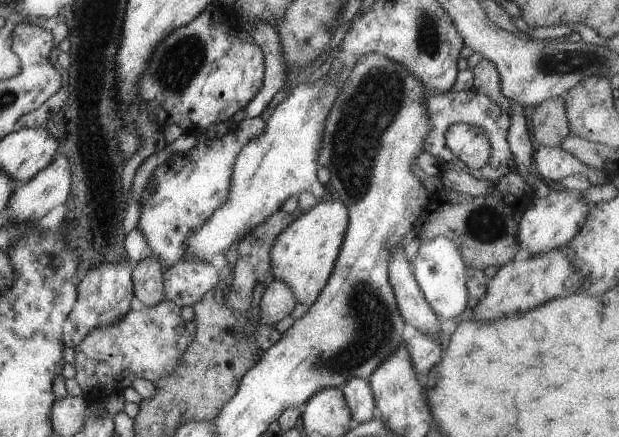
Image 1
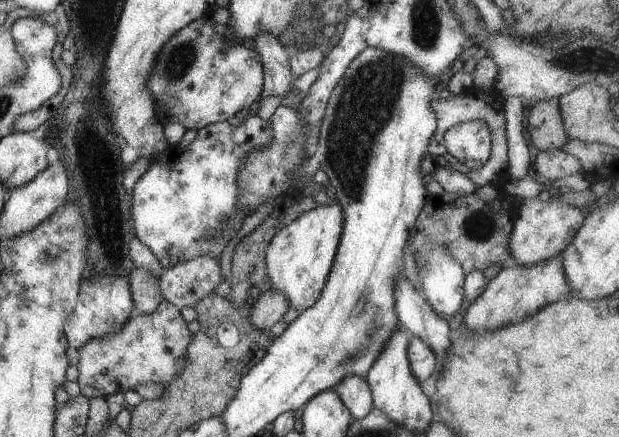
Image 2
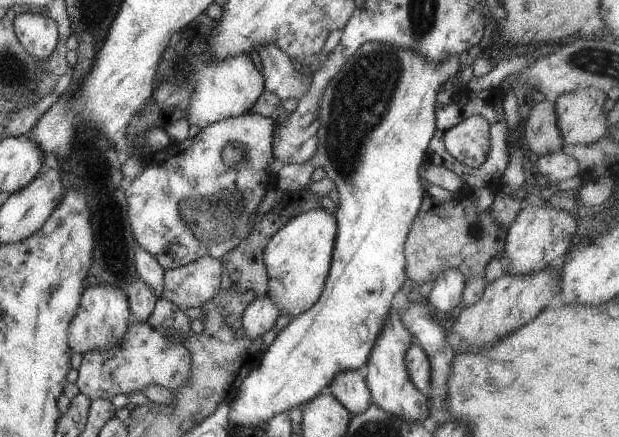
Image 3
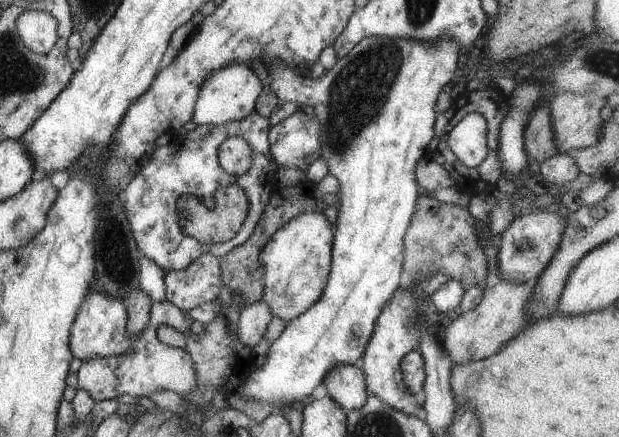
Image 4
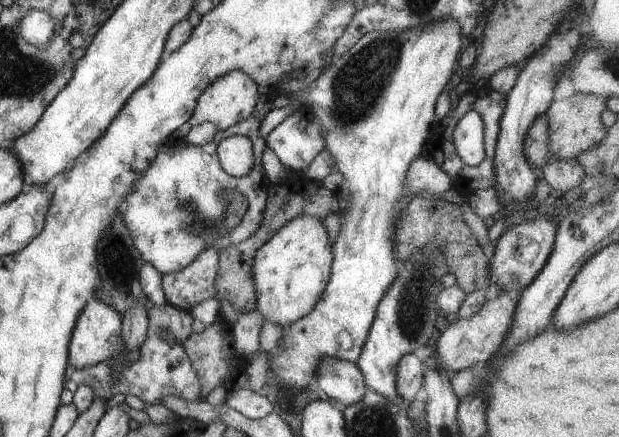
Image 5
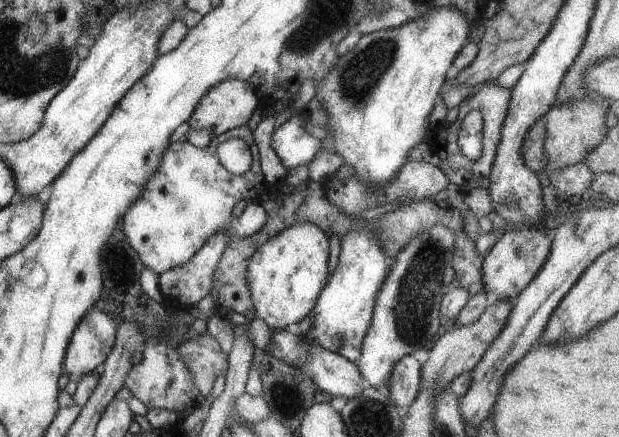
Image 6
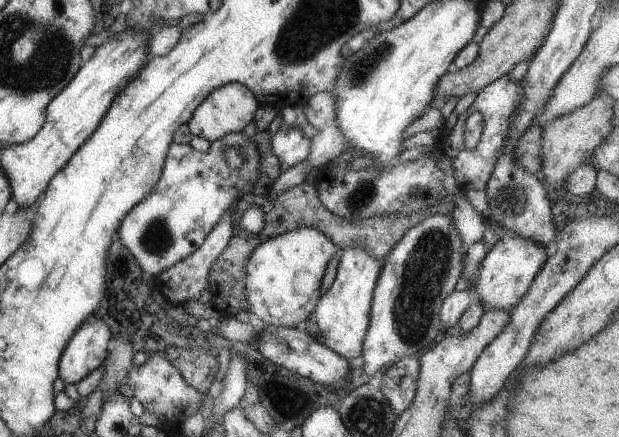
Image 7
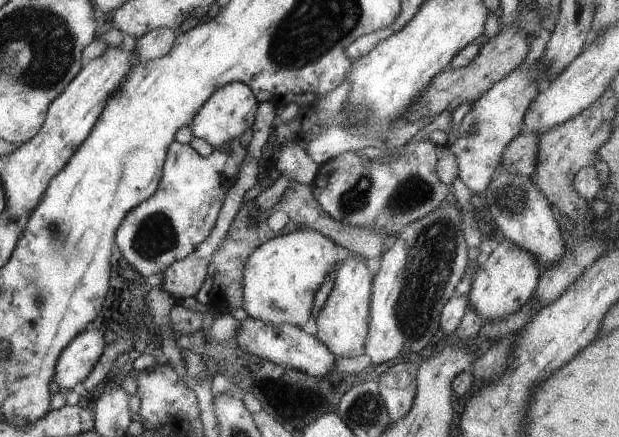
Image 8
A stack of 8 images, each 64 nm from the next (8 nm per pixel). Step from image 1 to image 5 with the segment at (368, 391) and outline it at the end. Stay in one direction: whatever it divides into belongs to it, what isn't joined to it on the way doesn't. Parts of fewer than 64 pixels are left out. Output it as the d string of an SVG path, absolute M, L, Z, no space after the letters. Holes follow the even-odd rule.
M322 360L315 379L322 392L345 406L352 406L362 400L368 390L360 368L346 360Z

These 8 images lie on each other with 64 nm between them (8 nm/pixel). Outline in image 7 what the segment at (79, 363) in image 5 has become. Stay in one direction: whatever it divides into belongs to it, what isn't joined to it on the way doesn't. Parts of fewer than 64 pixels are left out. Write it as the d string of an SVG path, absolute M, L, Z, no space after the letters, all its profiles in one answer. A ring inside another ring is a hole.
M96 315L77 328L59 360L58 376L66 385L76 386L105 362L112 335L109 320L100 320Z

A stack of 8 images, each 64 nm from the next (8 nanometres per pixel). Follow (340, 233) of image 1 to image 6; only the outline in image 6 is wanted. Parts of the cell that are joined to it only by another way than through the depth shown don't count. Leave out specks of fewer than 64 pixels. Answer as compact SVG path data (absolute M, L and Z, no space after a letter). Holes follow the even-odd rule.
M304 221L294 223L260 245L250 257L246 273L255 316L274 331L304 322L331 279L328 249L328 235L319 226Z

